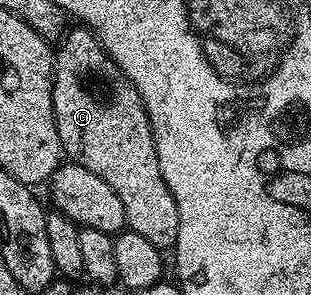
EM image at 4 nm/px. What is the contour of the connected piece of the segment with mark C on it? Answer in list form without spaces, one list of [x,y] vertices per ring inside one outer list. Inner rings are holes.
[[[67,29],[54,56],[52,104],[65,157],[100,176],[120,196],[129,229],[140,232],[158,250],[169,251],[178,239],[180,216],[160,172],[152,124],[140,92],[120,72],[94,32],[77,29]]]

